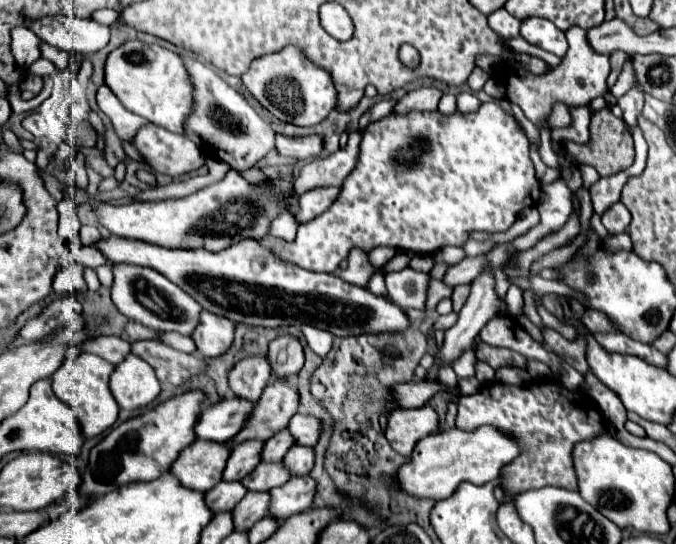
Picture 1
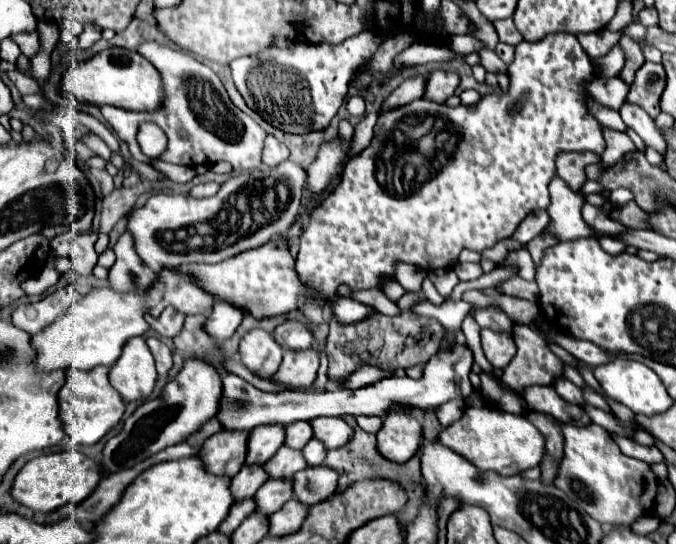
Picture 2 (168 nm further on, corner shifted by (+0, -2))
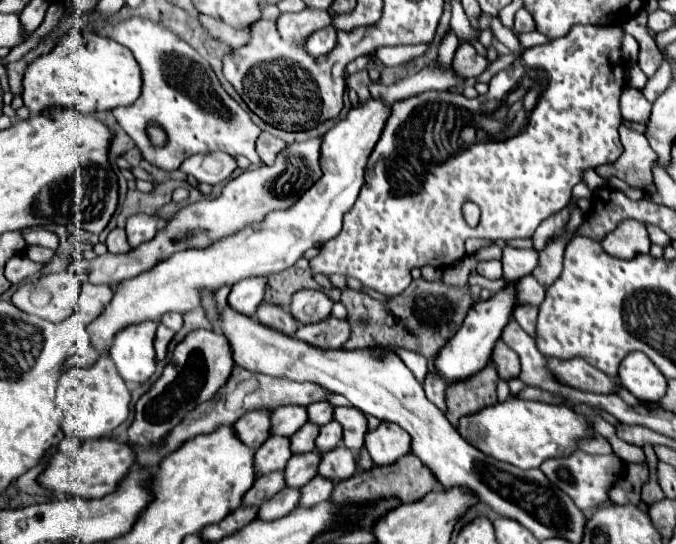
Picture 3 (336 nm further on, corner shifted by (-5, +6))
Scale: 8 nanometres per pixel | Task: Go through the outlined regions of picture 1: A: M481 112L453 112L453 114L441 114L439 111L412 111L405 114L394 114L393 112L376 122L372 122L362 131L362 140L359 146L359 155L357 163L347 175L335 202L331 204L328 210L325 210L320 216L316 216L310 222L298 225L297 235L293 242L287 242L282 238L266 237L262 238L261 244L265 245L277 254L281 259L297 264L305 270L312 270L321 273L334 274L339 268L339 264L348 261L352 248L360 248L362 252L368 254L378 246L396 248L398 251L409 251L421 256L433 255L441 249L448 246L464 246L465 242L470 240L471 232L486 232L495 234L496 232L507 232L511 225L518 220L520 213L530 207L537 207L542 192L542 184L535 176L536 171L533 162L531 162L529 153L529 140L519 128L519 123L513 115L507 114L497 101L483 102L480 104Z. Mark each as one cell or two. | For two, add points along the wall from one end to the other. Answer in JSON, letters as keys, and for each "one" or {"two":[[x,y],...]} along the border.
{"A":"one"}

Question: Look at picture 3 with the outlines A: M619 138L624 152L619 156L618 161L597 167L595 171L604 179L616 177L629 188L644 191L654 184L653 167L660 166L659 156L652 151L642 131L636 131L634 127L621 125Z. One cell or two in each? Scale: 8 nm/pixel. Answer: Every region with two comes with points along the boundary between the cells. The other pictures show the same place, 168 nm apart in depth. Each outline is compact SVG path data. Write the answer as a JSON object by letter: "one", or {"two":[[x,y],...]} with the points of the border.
{"A":"one"}

